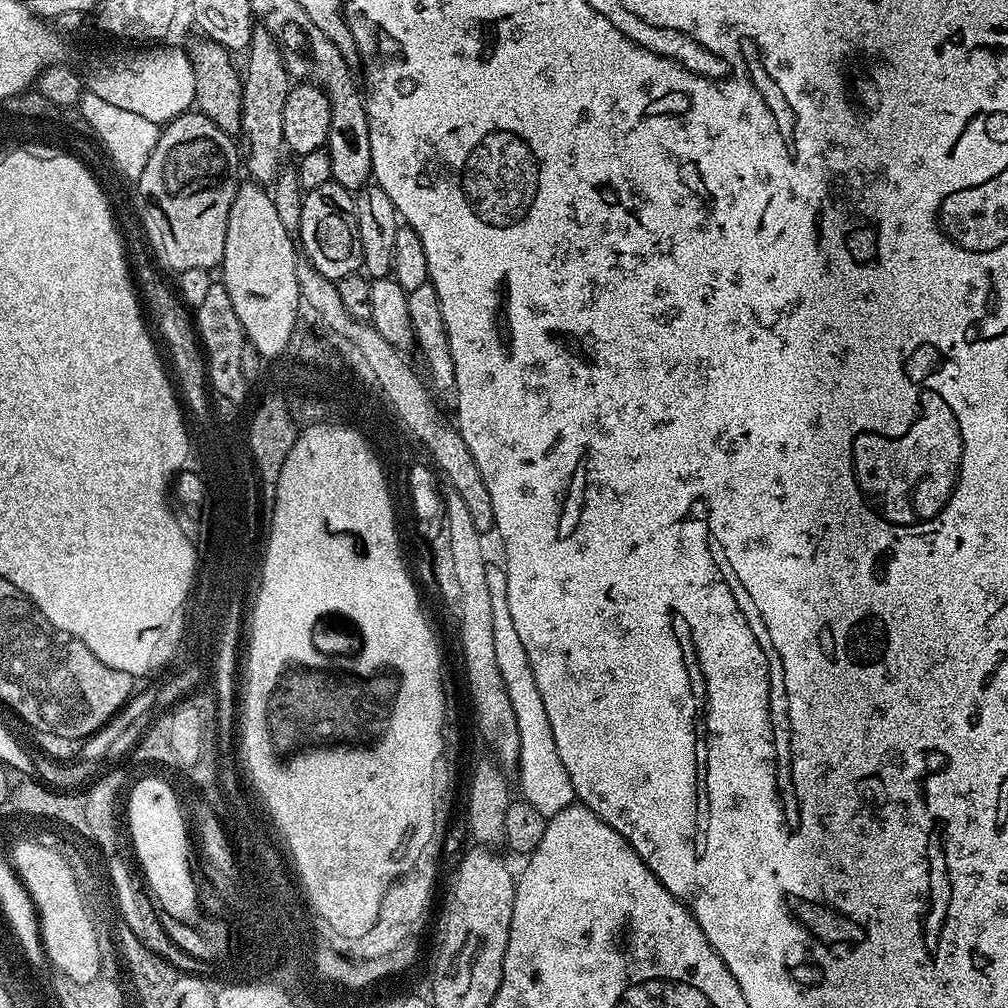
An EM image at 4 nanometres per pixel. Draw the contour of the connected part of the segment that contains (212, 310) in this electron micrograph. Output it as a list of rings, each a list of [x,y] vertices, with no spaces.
[[[213,282],[206,293],[206,302],[194,309],[194,331],[206,361],[207,383],[211,391],[216,391],[224,402],[233,397],[244,402],[250,391],[250,385],[243,380],[241,373],[241,355],[246,337],[242,322],[238,322],[238,314],[234,314],[234,305],[230,303],[230,294],[226,294],[223,283]]]

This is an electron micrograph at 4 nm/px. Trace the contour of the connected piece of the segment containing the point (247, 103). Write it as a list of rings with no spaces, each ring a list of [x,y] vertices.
[[[263,26],[252,29],[252,40],[248,43],[246,57],[248,65],[242,68],[242,110],[240,111],[240,132],[242,140],[242,164],[253,181],[261,186],[276,183],[282,171],[280,162],[286,156],[282,134],[282,110],[286,110],[286,98],[290,77],[278,42]]]

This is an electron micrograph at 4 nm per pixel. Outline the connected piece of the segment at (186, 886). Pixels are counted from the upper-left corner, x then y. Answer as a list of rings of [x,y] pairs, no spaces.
[[[148,776],[138,779],[126,799],[126,831],[131,851],[136,851],[136,860],[140,863],[138,868],[147,891],[154,897],[159,911],[168,918],[192,916],[194,900],[198,897],[198,892],[192,889],[197,877],[188,880],[188,873],[194,870],[193,857],[184,857],[184,853],[190,850],[190,840],[184,837],[190,824],[181,823],[176,801],[172,801],[172,787],[160,776]]]

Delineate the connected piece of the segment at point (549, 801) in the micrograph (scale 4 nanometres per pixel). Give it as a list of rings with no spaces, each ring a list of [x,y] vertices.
[[[489,566],[486,570],[486,587],[490,590],[490,607],[494,613],[494,654],[500,656],[498,674],[502,674],[502,686],[506,686],[506,698],[510,698],[514,722],[518,724],[518,763],[515,771],[520,772],[519,795],[530,802],[538,814],[547,818],[573,804],[576,791],[570,782],[570,774],[566,774],[566,766],[562,766],[562,758],[558,758],[554,730],[550,730],[550,718],[546,718],[546,702],[542,702],[538,682],[534,682],[534,670],[530,666],[530,658],[526,658],[518,630],[514,630],[510,602],[506,598],[507,581],[508,575],[503,567]]]

